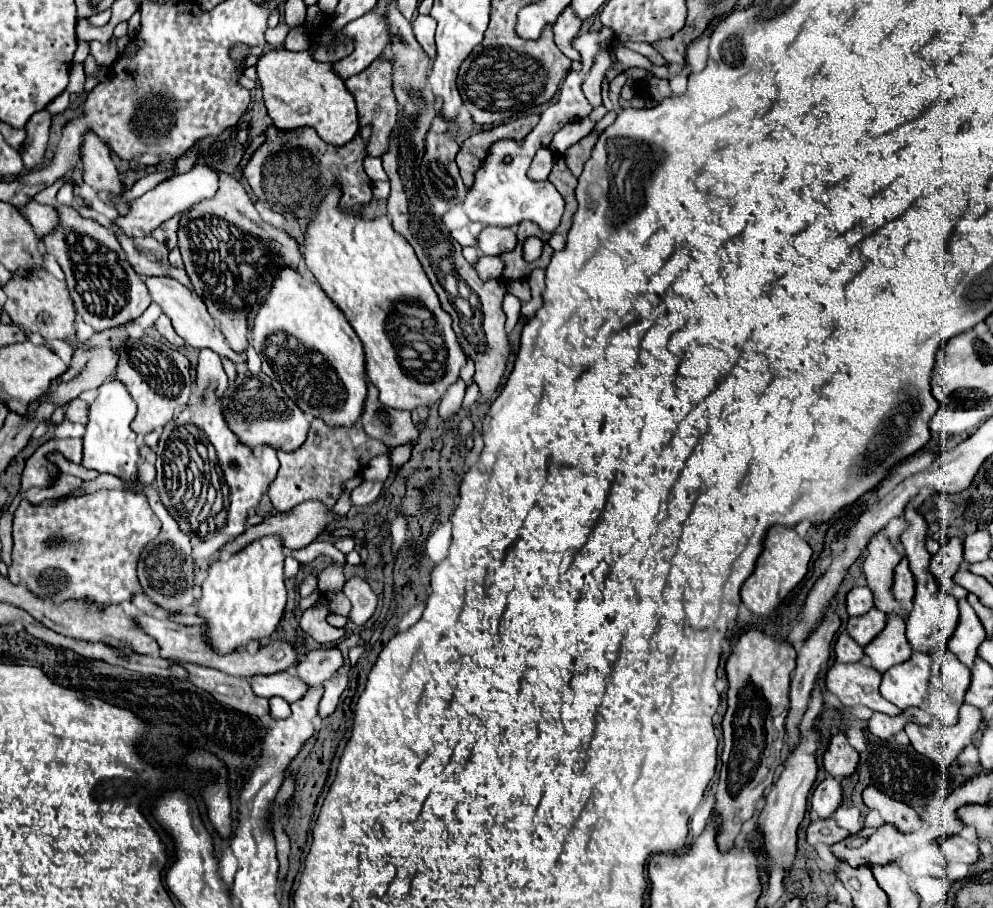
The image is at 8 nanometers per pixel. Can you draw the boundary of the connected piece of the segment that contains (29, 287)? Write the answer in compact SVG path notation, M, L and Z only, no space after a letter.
M37 268L31 272L29 278L13 276L13 280L3 286L3 292L7 294L7 302L5 302L7 314L23 330L41 334L45 342L51 342L51 340L67 342L73 350L77 350L77 346L81 346L81 342L77 340L77 330L75 330L77 312L73 308L67 284L63 280L57 280L47 270Z

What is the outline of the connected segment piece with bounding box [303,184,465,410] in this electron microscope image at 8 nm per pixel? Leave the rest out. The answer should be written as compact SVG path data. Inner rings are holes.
M333 184L323 202L317 206L317 214L307 224L307 230L303 234L303 256L307 268L313 272L327 296L343 310L345 318L357 332L365 352L365 372L367 378L379 388L381 404L405 410L427 408L443 398L447 388L459 378L459 368L465 364L465 354L461 352L455 332L451 328L451 316L441 308L439 298L431 282L427 280L413 248L393 230L391 222L387 218L367 220L355 214L347 214L341 210L339 200L341 186ZM403 300L419 300L427 310L431 310L431 318L417 324L403 324L403 312L401 316L395 312L397 302Z

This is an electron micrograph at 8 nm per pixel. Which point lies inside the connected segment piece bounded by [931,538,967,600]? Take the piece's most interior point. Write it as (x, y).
(944, 565)

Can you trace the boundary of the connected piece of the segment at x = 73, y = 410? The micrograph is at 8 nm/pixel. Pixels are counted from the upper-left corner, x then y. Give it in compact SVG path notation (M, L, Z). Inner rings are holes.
M75 398L75 400L71 400L69 404L67 404L67 408L65 408L65 416L67 416L67 420L71 420L71 422L79 422L79 424L87 424L87 404L83 402L83 400L79 400L79 398Z

